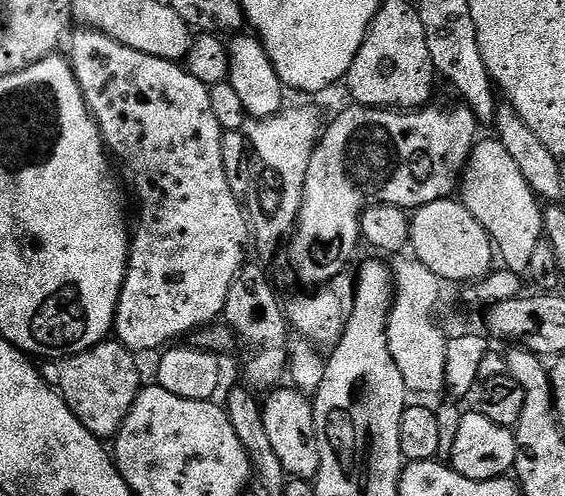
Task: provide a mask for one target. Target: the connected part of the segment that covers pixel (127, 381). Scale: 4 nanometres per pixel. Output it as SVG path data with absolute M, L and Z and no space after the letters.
M108 340L80 354L44 361L41 373L94 438L111 440L125 424L125 416L129 416L141 389L135 358L119 341Z

